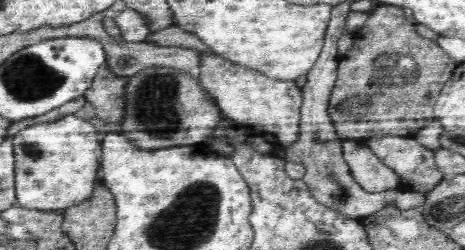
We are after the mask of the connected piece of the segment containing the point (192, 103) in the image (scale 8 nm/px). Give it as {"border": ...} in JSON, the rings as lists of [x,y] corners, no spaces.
{"border":[[[145,67],[127,77],[125,113],[121,122],[112,126],[116,134],[129,138],[144,150],[167,149],[173,146],[201,145],[212,135],[223,116],[214,98],[202,82],[189,72],[172,67]]]}

